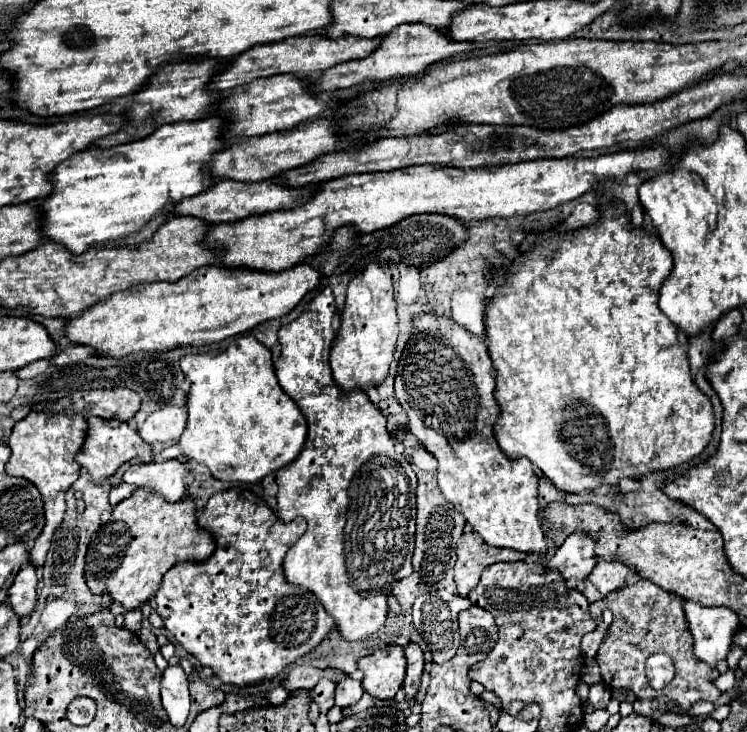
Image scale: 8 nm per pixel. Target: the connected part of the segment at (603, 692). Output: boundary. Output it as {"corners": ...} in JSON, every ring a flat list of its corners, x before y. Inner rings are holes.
{"corners":[[596,684,590,688,590,696,588,696,586,704,590,704,594,710,598,710,598,708,606,708,608,702,610,702,610,690,606,686]]}

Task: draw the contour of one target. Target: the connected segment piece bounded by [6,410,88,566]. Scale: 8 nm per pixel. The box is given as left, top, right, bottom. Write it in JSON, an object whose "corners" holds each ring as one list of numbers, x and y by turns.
{"corners":[[32,410,24,420,16,422,16,426,8,438,12,456,6,464,6,474,28,478,28,482,32,482,38,488,42,502,44,502,46,524,44,524,42,534,36,538,34,548,30,550,30,560,34,566,40,566,46,560,46,552,50,548,52,534,64,518,64,512,66,512,64,494,78,480,80,466,74,460,74,456,82,450,82,444,86,440,86,430,88,430,88,424,82,416,74,416,74,418,68,418,64,414,48,416,48,414,40,414,40,412]]}

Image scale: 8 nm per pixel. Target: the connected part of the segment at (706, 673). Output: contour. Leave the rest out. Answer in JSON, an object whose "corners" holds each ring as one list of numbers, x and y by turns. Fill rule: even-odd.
{"corners":[[642,578,636,584,614,590,606,598,592,602,590,614,596,624,602,622,602,612,606,608,612,610,614,620,604,634,596,660,602,670,604,684,608,688,632,690,638,700,654,700,666,696,682,712,688,712,700,700,716,702,720,698,720,690,714,686,714,680,720,676,718,670,706,666,704,662,698,662,698,658,694,658,692,654,692,634,684,614,684,600,680,596,670,594,660,586,656,586,654,582],[656,652,668,654,676,668,674,680,662,690,650,688,644,672,646,658]]}

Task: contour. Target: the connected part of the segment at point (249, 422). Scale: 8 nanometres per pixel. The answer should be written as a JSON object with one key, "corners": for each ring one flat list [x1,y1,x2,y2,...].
{"corners":[[252,334,240,336,220,354,186,354,180,360,180,368,190,380,188,392,188,424,180,440,162,450,162,458,196,460,208,466,210,474,224,482,262,482,268,474,276,474,284,466,292,464,304,448,306,442,306,420,294,400,282,392,270,350,260,344]]}

